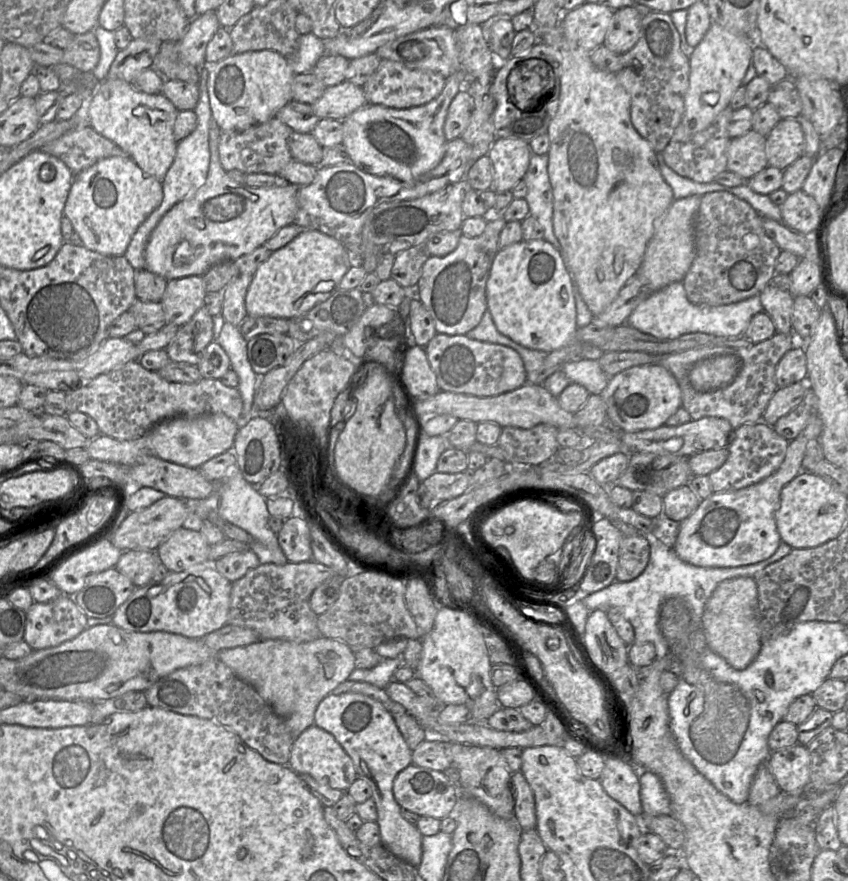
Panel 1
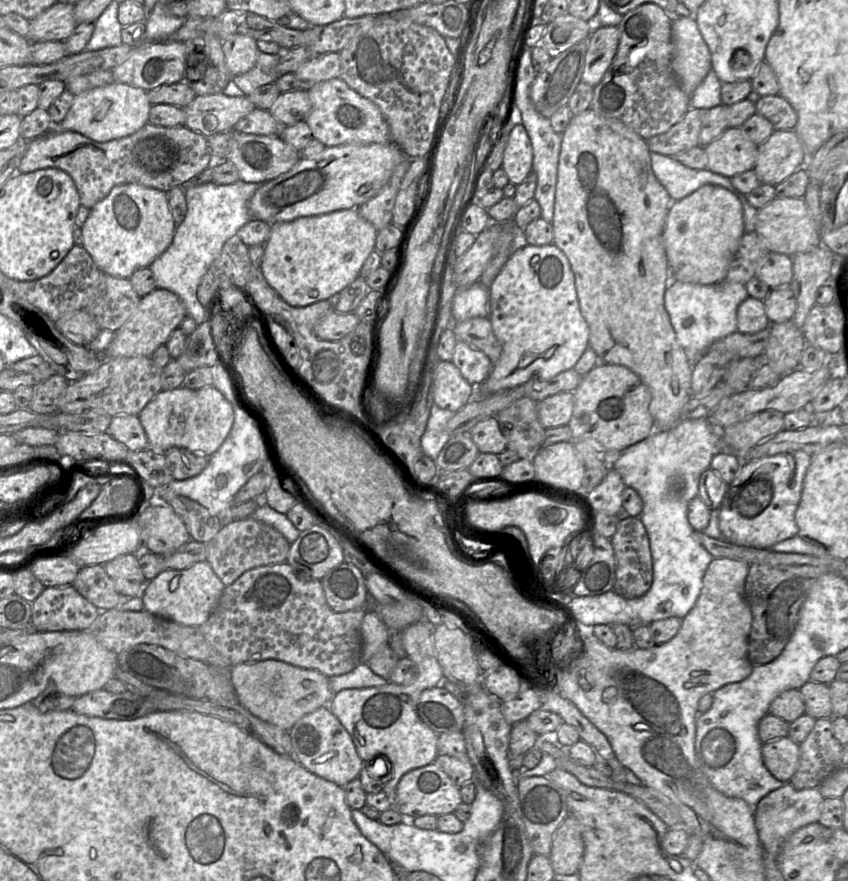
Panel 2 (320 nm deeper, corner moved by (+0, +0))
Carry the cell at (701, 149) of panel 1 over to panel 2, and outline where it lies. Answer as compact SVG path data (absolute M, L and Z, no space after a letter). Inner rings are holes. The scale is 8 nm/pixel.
M690 108L668 131L646 140L651 152L673 157L699 145L699 134L706 109Z

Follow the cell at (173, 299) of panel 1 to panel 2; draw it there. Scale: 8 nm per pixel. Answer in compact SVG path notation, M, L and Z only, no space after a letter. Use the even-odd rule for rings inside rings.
M156 288L154 291L149 293L148 295L144 296L141 298L137 308L135 309L134 313L132 316L118 329L114 332L114 338L112 342L109 344L107 349L105 350L104 354L98 354L98 355L103 355L104 358L107 359L113 359L117 357L150 357L153 352L162 345L165 345L166 342L168 341L169 337L173 333L173 331L177 328L179 328L180 324L184 320L184 318L187 316L186 308L182 302L182 300L173 292L166 290L166 289L161 289L161 288Z

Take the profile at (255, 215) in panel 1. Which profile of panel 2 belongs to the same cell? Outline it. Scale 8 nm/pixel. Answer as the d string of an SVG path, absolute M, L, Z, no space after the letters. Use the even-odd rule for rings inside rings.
M394 143L326 147L317 157L301 158L288 172L261 184L249 201L250 217L275 224L356 209L378 194L389 181L395 167L407 158Z

